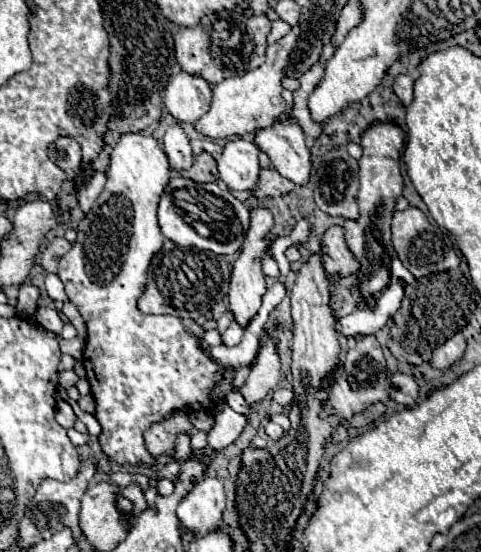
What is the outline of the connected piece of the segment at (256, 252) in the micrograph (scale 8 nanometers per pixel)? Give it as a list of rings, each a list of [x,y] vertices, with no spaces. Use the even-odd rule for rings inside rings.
[[[258,208],[258,210],[252,210],[250,212],[250,230],[248,230],[248,236],[244,240],[244,246],[242,246],[242,252],[238,256],[238,260],[234,262],[234,270],[232,270],[232,280],[230,280],[230,290],[228,290],[228,310],[234,314],[234,320],[246,330],[248,322],[256,316],[260,304],[262,304],[262,296],[266,294],[266,282],[264,282],[264,274],[262,274],[262,268],[260,268],[260,262],[268,252],[268,242],[264,240],[264,236],[270,232],[272,228],[272,214],[270,210],[266,208]]]

